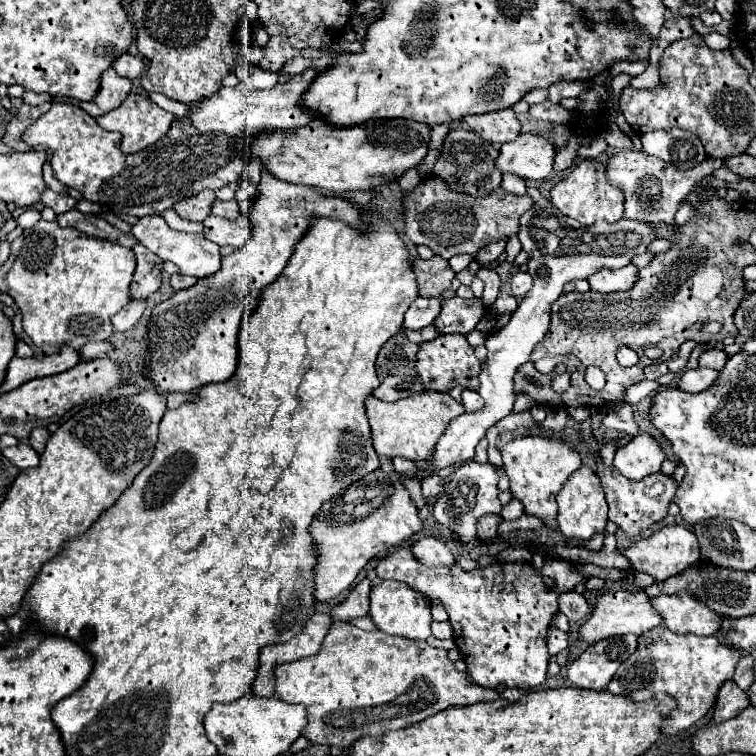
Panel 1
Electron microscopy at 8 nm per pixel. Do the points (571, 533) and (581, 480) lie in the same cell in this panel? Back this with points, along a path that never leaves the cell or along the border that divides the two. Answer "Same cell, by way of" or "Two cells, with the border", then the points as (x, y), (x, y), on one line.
Same cell, by way of (569, 531), (575, 511), (573, 488)

